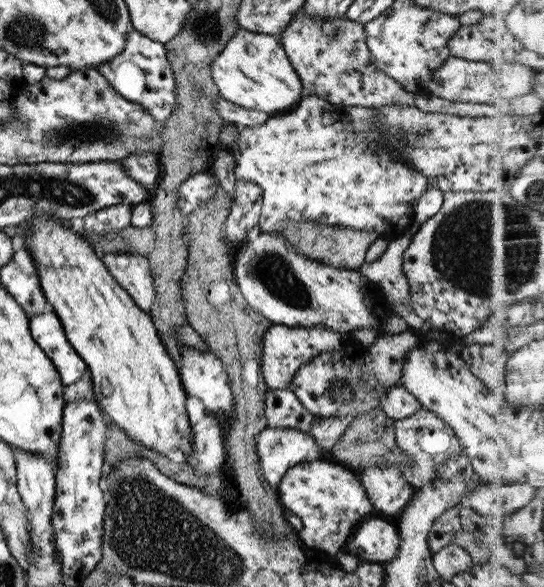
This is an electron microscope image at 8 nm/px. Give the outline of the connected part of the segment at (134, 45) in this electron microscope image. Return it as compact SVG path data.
M131 30L127 33L123 51L113 57L111 62L100 64L95 69L121 97L138 103L144 111L150 113L156 127L161 127L168 118L175 105L175 94L173 72L165 58L163 44Z

